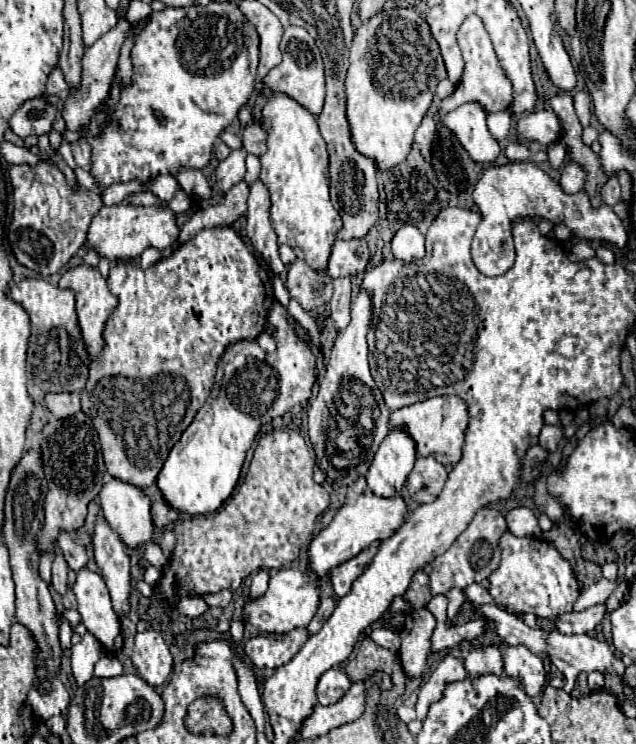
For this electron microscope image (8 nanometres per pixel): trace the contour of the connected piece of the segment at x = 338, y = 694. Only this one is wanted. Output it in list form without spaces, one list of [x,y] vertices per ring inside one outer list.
[[[330,669],[326,671],[316,687],[316,697],[320,705],[332,705],[342,699],[342,695],[350,689],[350,679],[342,669]]]

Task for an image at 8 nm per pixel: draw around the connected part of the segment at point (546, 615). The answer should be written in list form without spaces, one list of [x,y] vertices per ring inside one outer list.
[[[506,531],[500,537],[500,565],[492,571],[490,595],[494,603],[510,615],[534,613],[538,619],[556,619],[562,613],[572,611],[576,597],[580,595],[580,585],[574,577],[570,563],[546,541],[540,539],[520,539]]]

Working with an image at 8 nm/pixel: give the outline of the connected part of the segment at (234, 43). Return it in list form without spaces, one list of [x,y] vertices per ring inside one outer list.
[[[208,3],[206,7],[202,5],[192,5],[192,7],[168,7],[164,11],[158,11],[158,13],[152,13],[130,53],[130,59],[132,59],[132,65],[134,65],[134,75],[132,75],[132,85],[122,89],[118,87],[116,83],[112,85],[112,91],[110,91],[110,97],[108,97],[108,103],[106,105],[116,105],[116,111],[114,111],[114,119],[120,121],[120,127],[114,129],[114,127],[106,127],[104,133],[100,137],[86,137],[86,141],[90,141],[92,149],[94,149],[94,157],[92,157],[92,175],[96,177],[96,181],[104,187],[110,187],[114,183],[126,183],[130,179],[140,179],[140,181],[146,181],[158,173],[170,173],[174,175],[180,167],[192,167],[192,169],[202,169],[210,163],[212,159],[212,147],[214,143],[218,141],[218,135],[224,127],[228,127],[232,123],[232,119],[238,115],[238,109],[242,105],[248,103],[252,91],[254,91],[254,79],[256,79],[256,67],[258,67],[258,35],[256,35],[256,29],[254,25],[250,25],[250,21],[246,19],[246,15],[240,11],[240,7],[236,3]]]

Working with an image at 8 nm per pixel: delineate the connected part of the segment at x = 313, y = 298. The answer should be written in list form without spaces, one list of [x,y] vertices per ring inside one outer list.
[[[296,259],[288,267],[286,289],[306,311],[316,311],[332,297],[332,277],[326,271],[314,271],[310,265]]]

